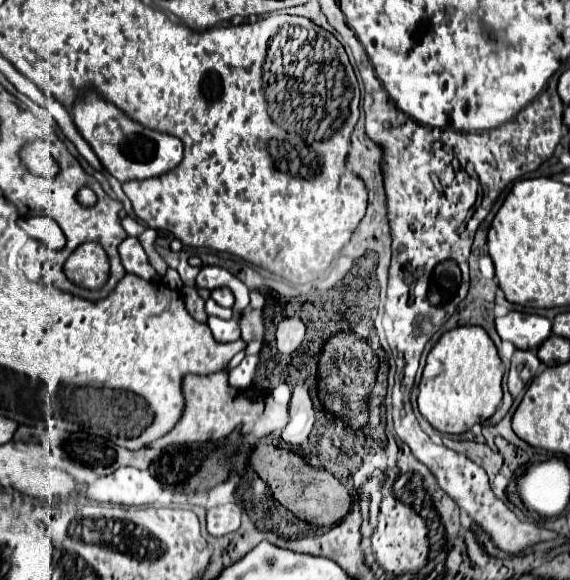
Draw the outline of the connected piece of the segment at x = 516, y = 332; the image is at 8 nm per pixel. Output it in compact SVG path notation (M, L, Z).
M511 311L495 319L497 333L503 341L511 341L517 349L535 349L551 333L551 321L539 315Z

